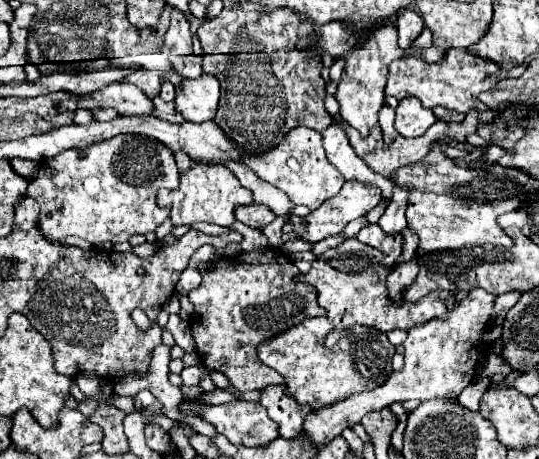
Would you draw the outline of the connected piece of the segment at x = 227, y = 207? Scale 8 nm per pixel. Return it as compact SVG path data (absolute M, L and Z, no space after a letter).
M191 163L187 173L179 173L179 187L169 193L171 201L171 223L173 225L191 225L197 221L215 223L227 227L235 221L235 205L251 205L253 195L245 187L241 187L239 179L223 165L205 165L205 163Z

